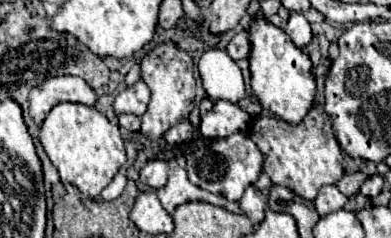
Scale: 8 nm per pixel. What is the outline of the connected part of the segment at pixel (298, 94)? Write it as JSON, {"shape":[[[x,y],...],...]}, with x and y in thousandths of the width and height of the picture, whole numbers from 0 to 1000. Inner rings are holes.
{"shape":[[[655,67],[639,109],[639,303],[645,303],[645,378],[665,420],[670,454],[706,479],[726,513],[757,529],[803,445],[808,328],[798,311],[793,235],[757,202],[752,176],[706,109],[685,101],[670,67]]]}

